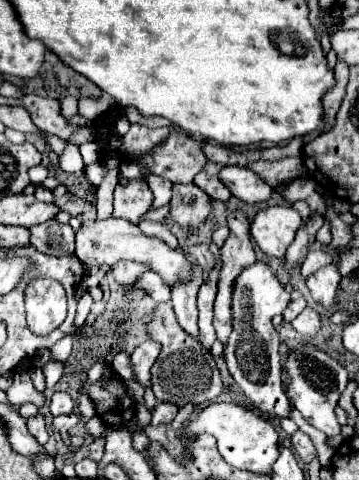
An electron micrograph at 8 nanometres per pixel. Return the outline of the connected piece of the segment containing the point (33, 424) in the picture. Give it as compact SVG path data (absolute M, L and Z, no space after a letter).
M34 414L28 418L28 428L32 432L32 436L38 440L40 446L44 446L48 442L48 430L44 424L44 416L42 414Z

